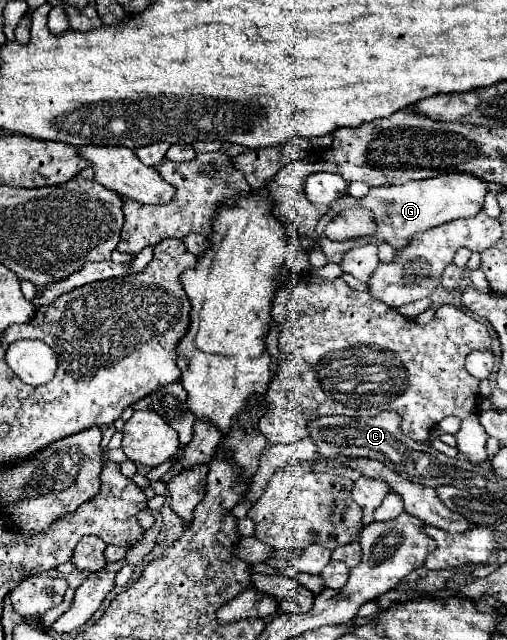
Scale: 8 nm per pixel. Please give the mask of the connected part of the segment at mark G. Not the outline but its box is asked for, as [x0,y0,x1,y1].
[316,174,486,250]

